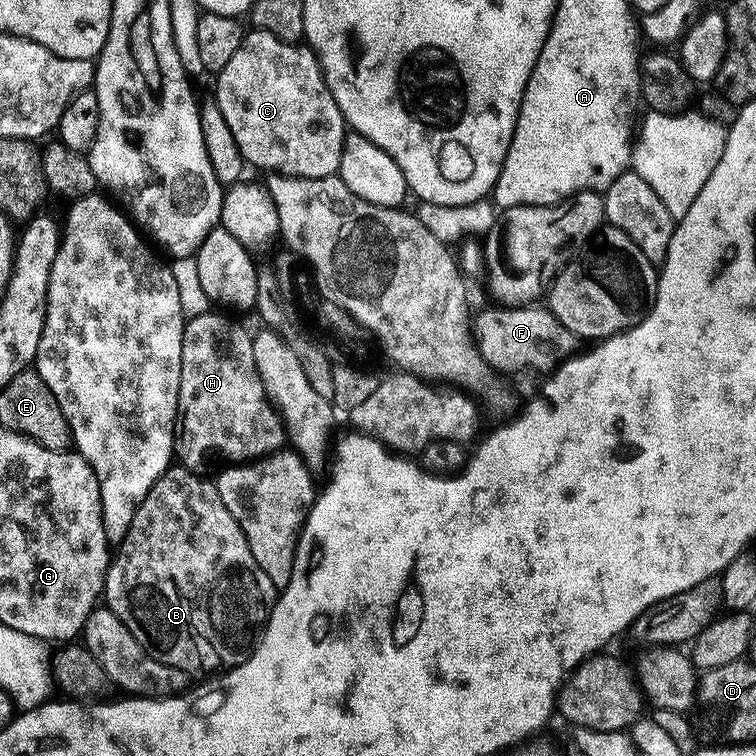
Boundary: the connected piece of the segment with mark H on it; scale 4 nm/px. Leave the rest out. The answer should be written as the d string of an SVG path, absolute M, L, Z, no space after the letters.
M209 310L185 319L182 334L182 378L178 382L178 427L174 437L174 456L183 467L203 469L208 456L221 456L224 462L251 462L281 451L288 440L288 429L275 404L268 398L258 366L254 366L251 331Z

